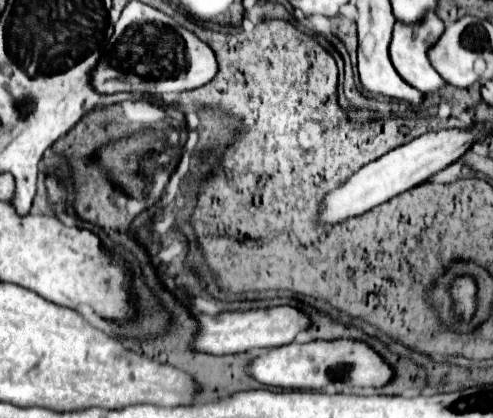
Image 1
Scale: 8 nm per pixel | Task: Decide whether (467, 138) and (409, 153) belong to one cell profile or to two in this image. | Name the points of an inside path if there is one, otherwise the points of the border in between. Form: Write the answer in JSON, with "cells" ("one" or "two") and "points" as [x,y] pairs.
{"cells":"one","points":[[444,141]]}

